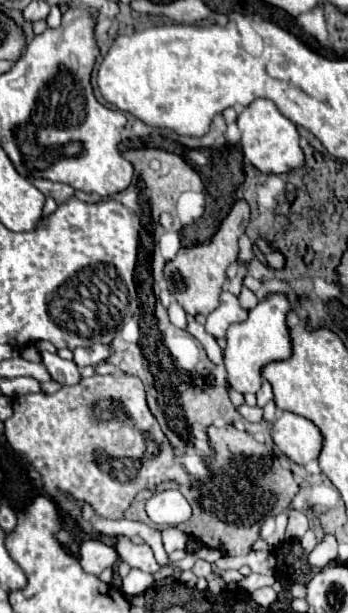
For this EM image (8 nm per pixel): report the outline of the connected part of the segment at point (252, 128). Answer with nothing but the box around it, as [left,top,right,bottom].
[237,99,305,173]

